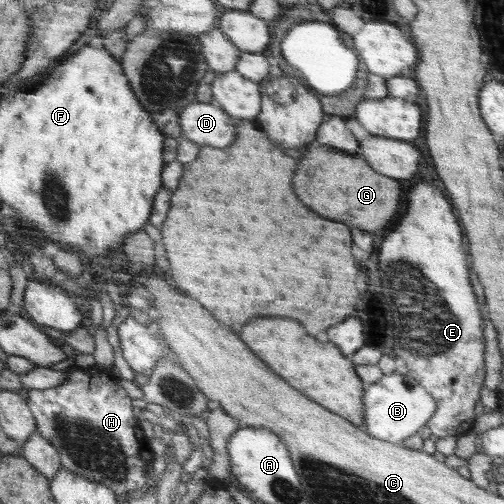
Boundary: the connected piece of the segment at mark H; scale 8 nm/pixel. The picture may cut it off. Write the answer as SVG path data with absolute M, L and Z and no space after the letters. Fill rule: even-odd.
M98 366L91 368L71 368L67 371L67 379L54 388L28 389L25 391L35 414L38 431L44 439L48 439L62 459L64 469L88 480L107 486L116 499L124 498L134 490L144 486L144 468L153 463L152 450L149 441L141 428L134 422L132 400L124 392L124 388L116 382L116 376L110 370Z

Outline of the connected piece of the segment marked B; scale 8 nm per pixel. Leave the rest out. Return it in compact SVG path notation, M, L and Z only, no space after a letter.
M397 371L386 374L378 382L366 386L363 405L365 422L363 430L366 430L372 438L394 445L402 444L402 440L416 434L434 416L438 408L438 403L424 387L413 380L408 373L400 374Z

